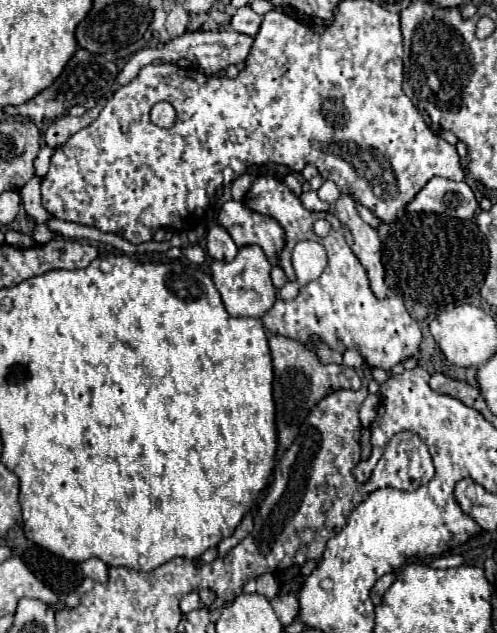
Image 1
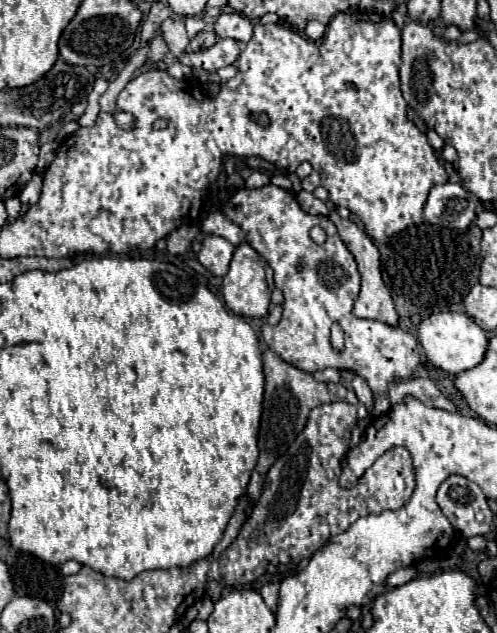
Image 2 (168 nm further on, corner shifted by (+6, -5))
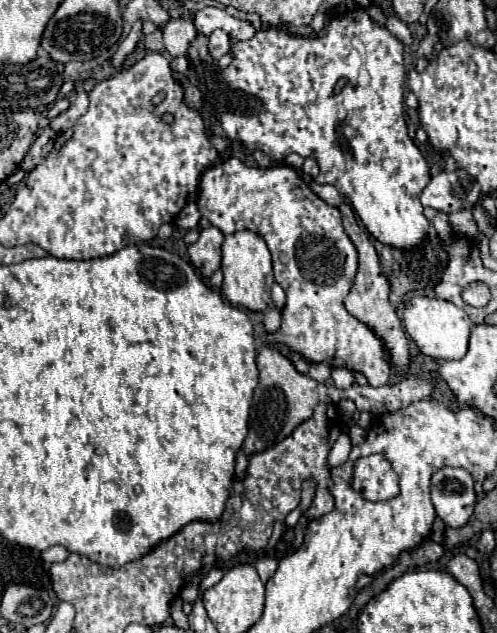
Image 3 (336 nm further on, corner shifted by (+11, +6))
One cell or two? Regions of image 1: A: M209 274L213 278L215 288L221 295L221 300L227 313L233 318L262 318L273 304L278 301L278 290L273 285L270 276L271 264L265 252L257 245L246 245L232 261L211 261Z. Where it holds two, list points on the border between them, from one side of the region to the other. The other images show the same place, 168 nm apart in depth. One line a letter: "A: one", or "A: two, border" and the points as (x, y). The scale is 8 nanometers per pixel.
A: one

